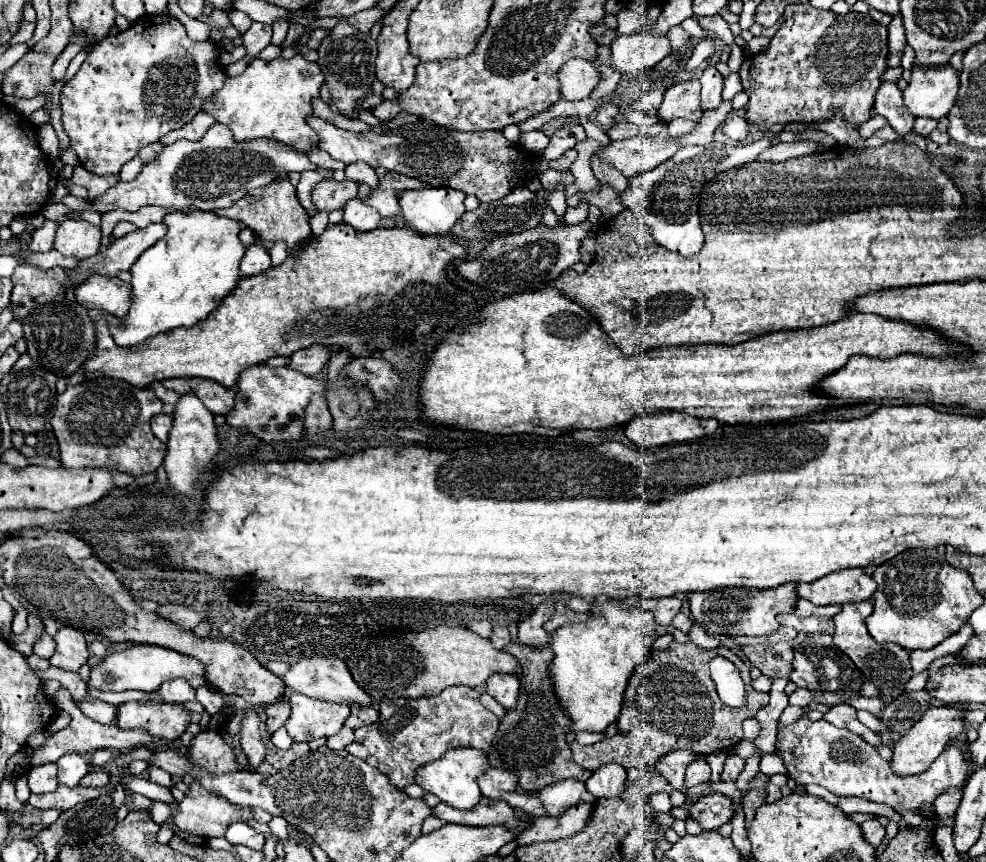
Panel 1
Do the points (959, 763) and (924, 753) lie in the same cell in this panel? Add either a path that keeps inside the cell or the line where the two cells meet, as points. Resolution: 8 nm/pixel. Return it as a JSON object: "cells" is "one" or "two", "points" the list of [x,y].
{"cells":"two","points":[[889,762],[892,773],[900,777],[919,775],[930,768],[930,765],[944,752],[944,749],[949,744],[956,742]]}

